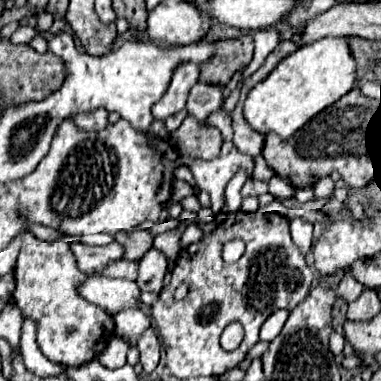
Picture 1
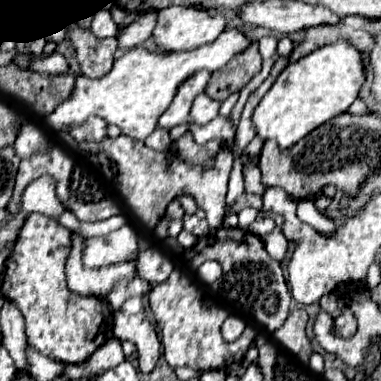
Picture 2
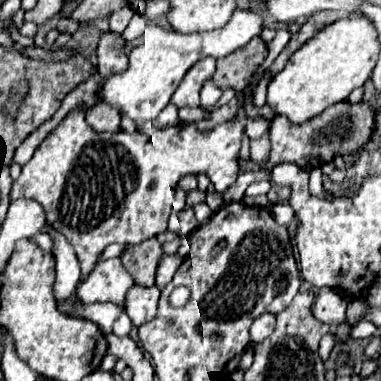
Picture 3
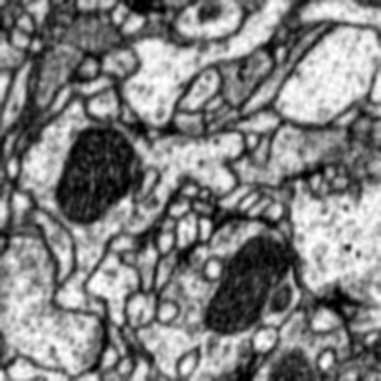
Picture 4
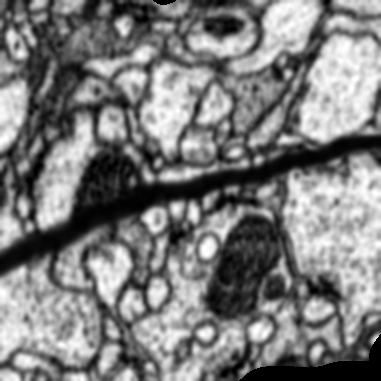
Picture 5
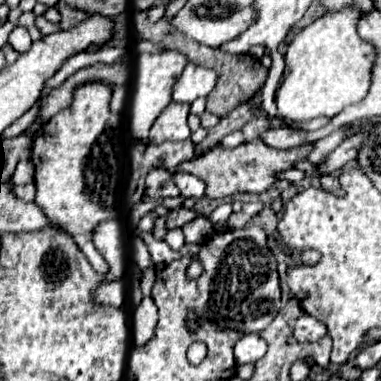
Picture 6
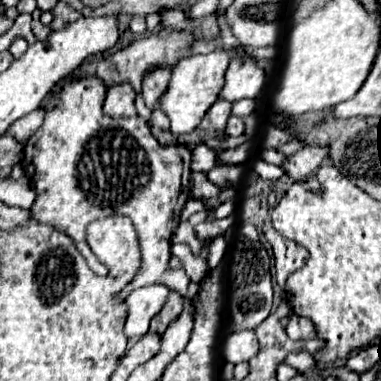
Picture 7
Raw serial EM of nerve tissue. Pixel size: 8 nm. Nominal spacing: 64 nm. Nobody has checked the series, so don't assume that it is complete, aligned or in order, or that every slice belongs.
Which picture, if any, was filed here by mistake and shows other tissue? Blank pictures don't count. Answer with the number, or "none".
none

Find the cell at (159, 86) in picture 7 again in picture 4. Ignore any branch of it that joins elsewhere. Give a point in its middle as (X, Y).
(119, 63)

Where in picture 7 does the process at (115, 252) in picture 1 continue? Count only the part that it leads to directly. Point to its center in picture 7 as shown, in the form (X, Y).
(148, 302)

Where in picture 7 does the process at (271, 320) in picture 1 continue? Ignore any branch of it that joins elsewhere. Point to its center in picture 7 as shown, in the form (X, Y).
(241, 347)

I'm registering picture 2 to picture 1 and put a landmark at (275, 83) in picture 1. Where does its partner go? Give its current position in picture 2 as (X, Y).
(277, 90)

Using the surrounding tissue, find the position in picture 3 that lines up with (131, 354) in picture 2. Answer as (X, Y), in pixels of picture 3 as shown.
(124, 373)

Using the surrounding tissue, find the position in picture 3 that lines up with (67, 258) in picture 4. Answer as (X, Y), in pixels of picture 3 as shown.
(68, 267)

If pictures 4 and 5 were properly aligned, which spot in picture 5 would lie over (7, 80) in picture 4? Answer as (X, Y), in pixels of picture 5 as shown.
(14, 100)

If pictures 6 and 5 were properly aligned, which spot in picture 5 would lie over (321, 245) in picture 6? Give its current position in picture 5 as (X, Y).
(324, 227)

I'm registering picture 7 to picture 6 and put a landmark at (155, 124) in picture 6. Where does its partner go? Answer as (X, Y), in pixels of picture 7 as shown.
(195, 124)

